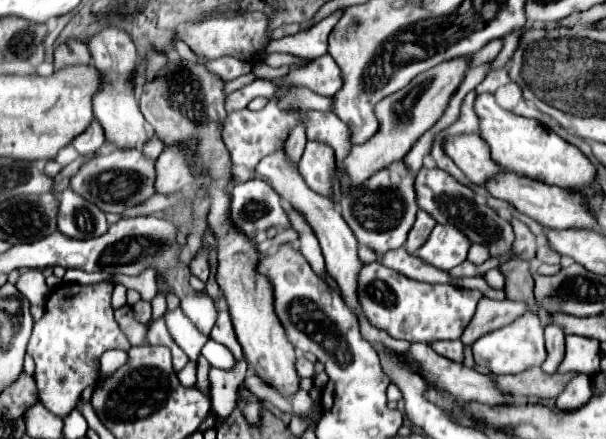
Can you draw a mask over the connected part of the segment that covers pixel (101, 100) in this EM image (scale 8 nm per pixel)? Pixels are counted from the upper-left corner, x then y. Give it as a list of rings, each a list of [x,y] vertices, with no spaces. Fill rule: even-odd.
[[[110,26],[110,28],[98,32],[96,36],[92,36],[88,42],[88,48],[92,54],[94,66],[100,70],[100,74],[104,74],[104,78],[108,78],[108,82],[104,82],[104,90],[100,90],[100,94],[96,94],[96,98],[92,98],[94,116],[106,132],[106,142],[110,142],[112,146],[116,146],[120,150],[132,150],[136,146],[142,146],[148,140],[146,118],[140,112],[136,90],[134,90],[132,82],[128,82],[128,74],[132,74],[132,70],[136,70],[136,62],[138,62],[138,52],[136,52],[132,38],[124,30]]]

